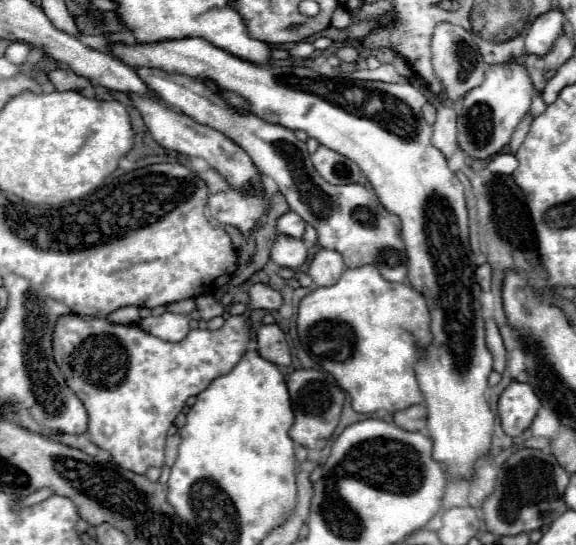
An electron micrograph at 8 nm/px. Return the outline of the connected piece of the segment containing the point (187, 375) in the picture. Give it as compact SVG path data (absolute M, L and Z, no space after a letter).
M77 314L61 316L53 330L53 354L55 364L67 378L67 386L77 394L89 412L89 438L103 450L107 450L113 460L137 474L145 474L151 466L163 466L163 448L167 430L175 416L183 410L189 396L201 394L219 374L229 374L239 358L245 354L249 340L249 328L243 316L229 316L219 330L195 328L181 342L165 342L137 324L111 324L105 318L81 318Z

